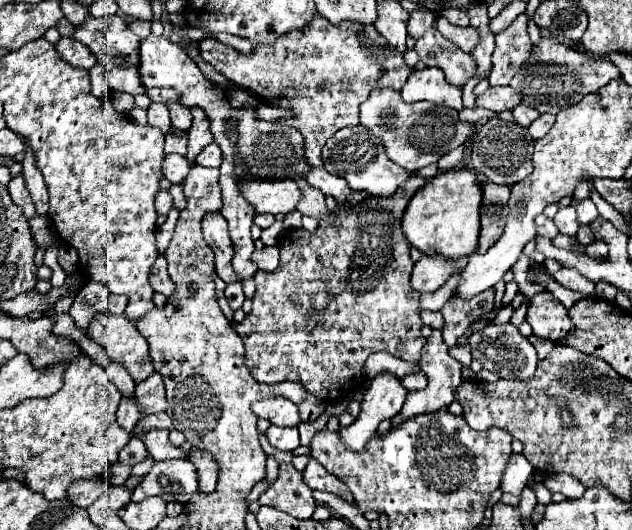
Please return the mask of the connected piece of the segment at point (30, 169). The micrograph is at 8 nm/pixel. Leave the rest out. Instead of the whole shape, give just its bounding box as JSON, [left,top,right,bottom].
[22,141,48,215]

